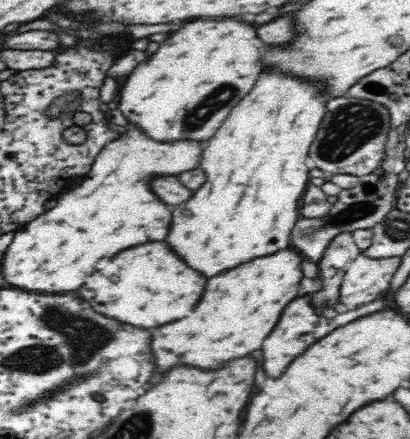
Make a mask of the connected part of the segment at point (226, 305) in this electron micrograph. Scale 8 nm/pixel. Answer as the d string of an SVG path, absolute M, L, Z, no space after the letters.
M284 247L272 254L253 258L252 262L242 262L240 266L234 266L230 270L224 270L208 280L208 288L204 292L202 302L196 306L196 310L190 314L190 318L182 318L180 322L170 322L166 326L152 330L152 348L158 358L158 374L162 374L166 368L178 362L186 362L192 366L202 368L216 368L232 358L240 358L250 354L252 350L263 346L264 339L274 330L282 312L290 301L300 296L304 275L303 265L306 258L294 247Z

